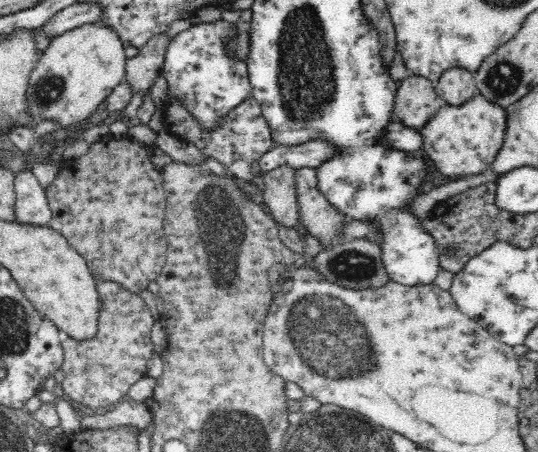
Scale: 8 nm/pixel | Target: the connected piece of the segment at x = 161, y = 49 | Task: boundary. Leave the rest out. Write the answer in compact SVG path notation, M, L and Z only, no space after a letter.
M161 33L153 36L134 58L125 62L124 81L130 87L131 94L140 94L146 91L154 80L160 76L166 45L170 36Z

